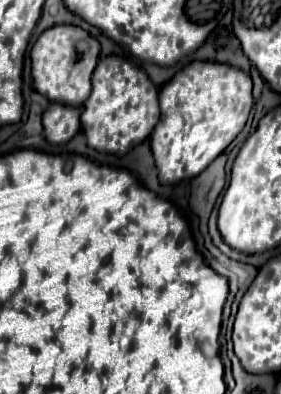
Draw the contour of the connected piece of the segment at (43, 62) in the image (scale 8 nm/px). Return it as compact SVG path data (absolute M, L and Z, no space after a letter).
M77 25L45 29L31 49L31 75L35 89L51 101L79 107L91 93L91 73L99 59L99 41Z

